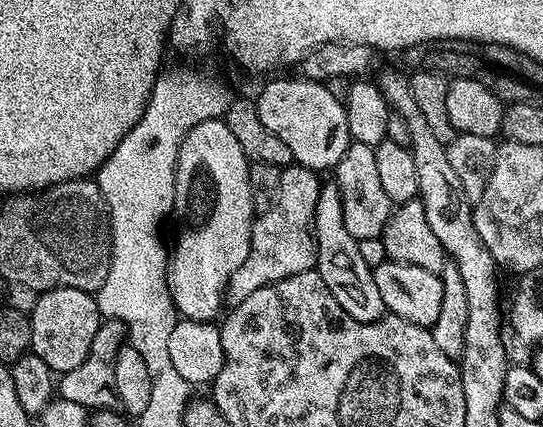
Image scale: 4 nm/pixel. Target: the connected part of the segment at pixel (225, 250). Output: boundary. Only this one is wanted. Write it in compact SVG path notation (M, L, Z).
M221 118L203 120L195 124L195 128L187 132L179 148L173 208L176 217L181 217L181 235L178 236L177 243L171 246L169 291L173 293L173 303L182 319L191 322L213 322L216 314L222 313L221 301L226 301L230 278L234 271L244 265L249 256L249 241L255 228L255 191L253 183L249 180L250 165L243 148L239 148L239 140L235 140L231 128L227 128Z

